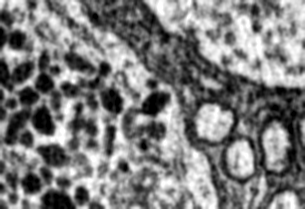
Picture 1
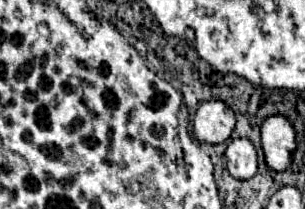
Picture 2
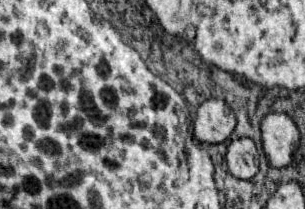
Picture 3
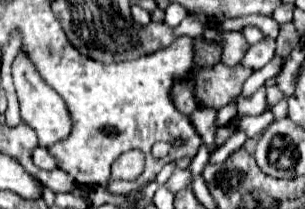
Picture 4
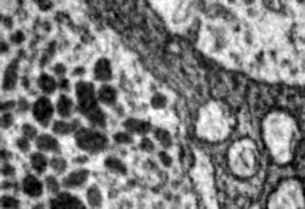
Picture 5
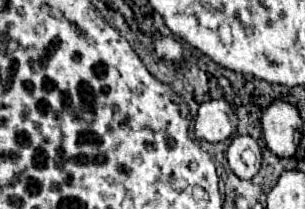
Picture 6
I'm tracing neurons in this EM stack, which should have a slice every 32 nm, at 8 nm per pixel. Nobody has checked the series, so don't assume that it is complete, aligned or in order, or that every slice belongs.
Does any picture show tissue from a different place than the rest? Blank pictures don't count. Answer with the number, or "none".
4

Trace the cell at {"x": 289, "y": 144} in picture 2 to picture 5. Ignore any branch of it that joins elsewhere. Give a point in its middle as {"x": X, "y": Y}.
{"x": 281, "y": 135}

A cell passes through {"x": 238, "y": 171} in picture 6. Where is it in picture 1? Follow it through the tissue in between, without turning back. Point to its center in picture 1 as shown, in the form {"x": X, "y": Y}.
{"x": 240, "y": 157}

